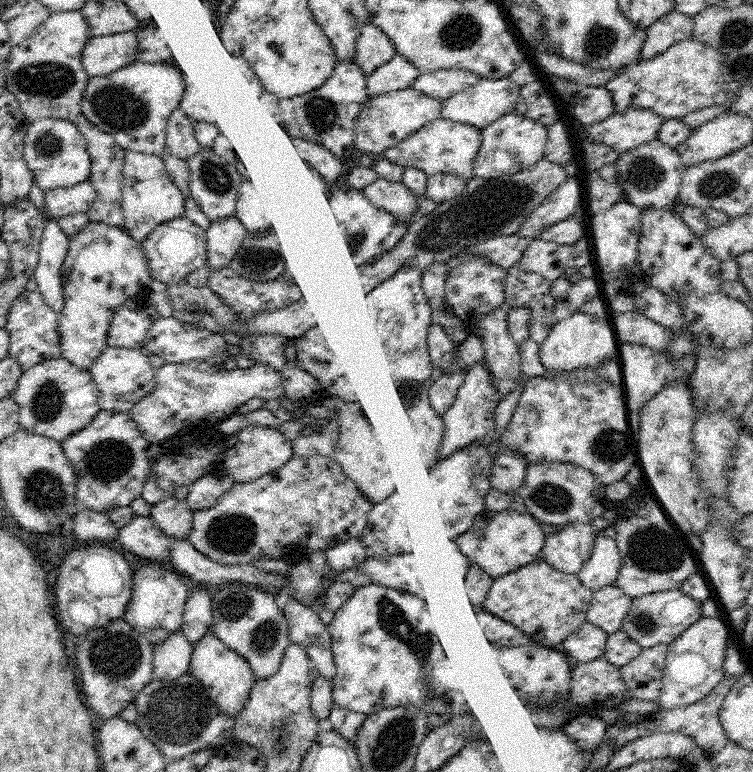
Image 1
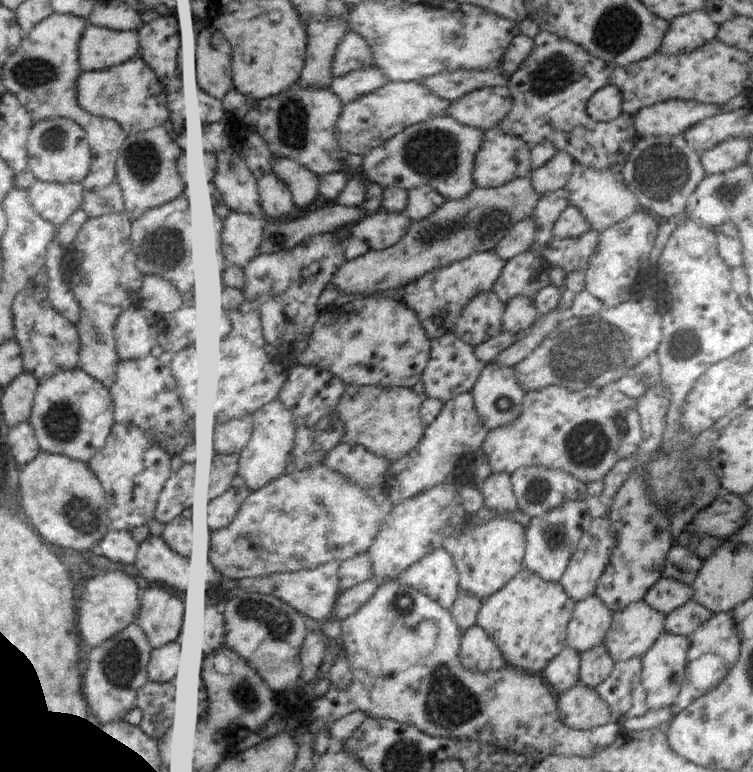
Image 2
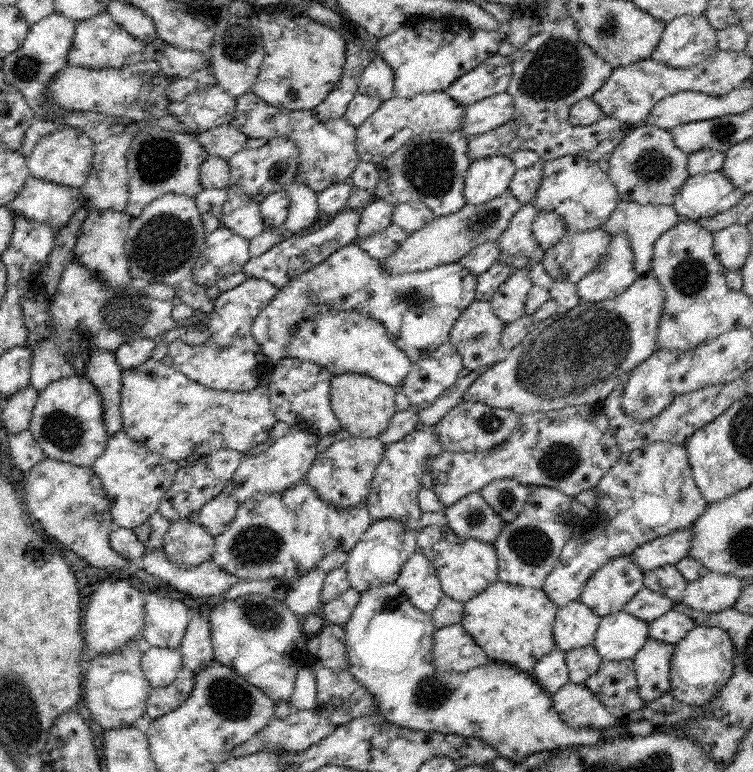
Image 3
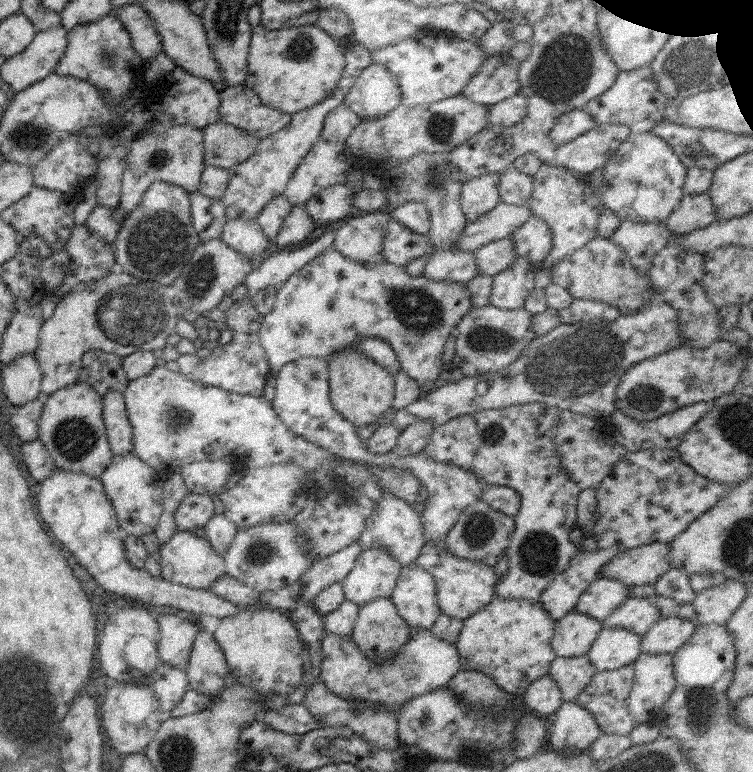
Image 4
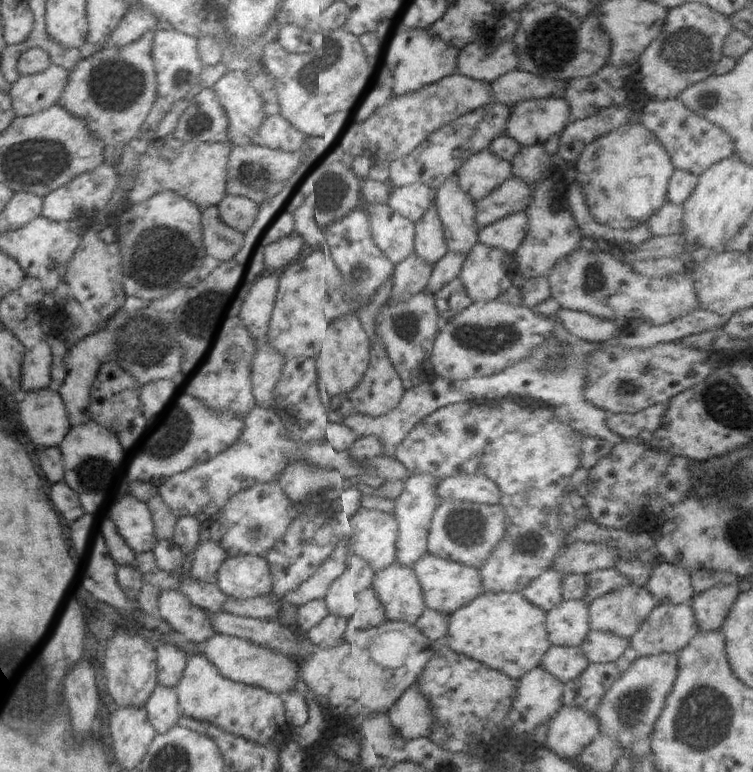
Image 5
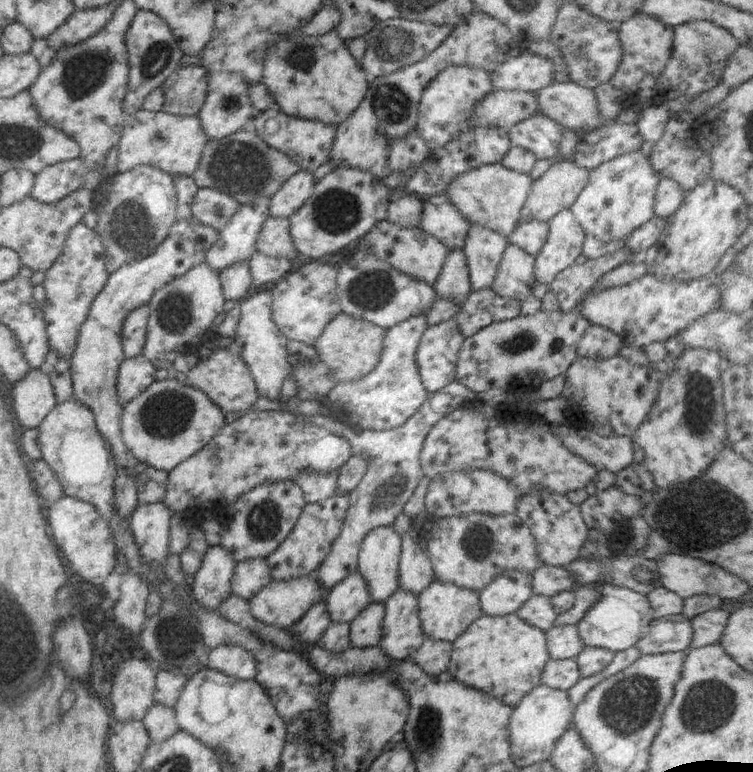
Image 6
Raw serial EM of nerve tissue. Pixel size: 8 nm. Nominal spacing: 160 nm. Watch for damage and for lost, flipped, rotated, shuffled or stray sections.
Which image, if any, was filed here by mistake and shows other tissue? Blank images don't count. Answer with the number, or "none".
none

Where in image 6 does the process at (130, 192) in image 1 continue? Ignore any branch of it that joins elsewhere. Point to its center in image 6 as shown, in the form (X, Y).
(173, 144)

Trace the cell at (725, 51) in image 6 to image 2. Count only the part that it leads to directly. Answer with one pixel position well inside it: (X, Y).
(688, 32)

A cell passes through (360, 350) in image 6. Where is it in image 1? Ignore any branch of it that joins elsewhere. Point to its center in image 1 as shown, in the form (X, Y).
(373, 450)

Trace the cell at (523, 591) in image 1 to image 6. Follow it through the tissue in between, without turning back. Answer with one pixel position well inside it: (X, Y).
(500, 656)

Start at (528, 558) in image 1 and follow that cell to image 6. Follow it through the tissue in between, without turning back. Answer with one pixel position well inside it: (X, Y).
(444, 612)

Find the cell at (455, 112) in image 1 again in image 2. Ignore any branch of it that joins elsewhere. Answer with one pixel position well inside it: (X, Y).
(484, 109)

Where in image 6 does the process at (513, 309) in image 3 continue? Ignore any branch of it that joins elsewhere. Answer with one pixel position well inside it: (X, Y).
(515, 279)

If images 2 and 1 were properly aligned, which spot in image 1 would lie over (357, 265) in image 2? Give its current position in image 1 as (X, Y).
(378, 257)

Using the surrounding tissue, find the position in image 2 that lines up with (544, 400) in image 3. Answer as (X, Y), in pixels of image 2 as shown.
(564, 391)

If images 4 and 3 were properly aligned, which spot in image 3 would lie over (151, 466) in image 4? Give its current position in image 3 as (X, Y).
(147, 464)

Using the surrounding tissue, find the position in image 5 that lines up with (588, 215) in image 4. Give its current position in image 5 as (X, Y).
(574, 209)

